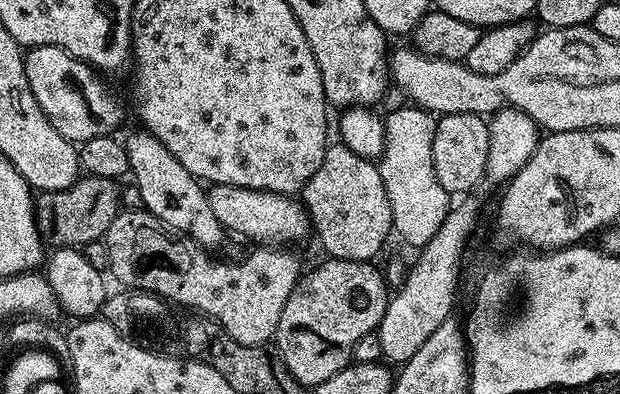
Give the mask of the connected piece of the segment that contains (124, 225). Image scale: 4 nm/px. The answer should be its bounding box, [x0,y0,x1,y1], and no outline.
[106,209,302,347]

